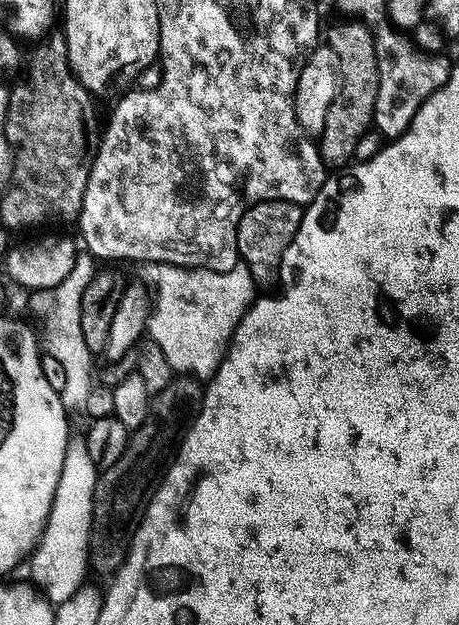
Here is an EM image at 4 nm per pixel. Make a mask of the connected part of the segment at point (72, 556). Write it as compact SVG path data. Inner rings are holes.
M71 444L65 449L63 468L59 476L59 484L55 488L55 496L51 504L49 519L45 521L45 530L41 533L41 540L33 547L33 553L28 559L29 574L32 585L36 586L50 603L56 604L63 600L71 600L75 592L86 581L85 570L90 569L89 564L89 533L93 530L93 493L97 487L99 471L97 465L91 460L91 452L83 446Z

